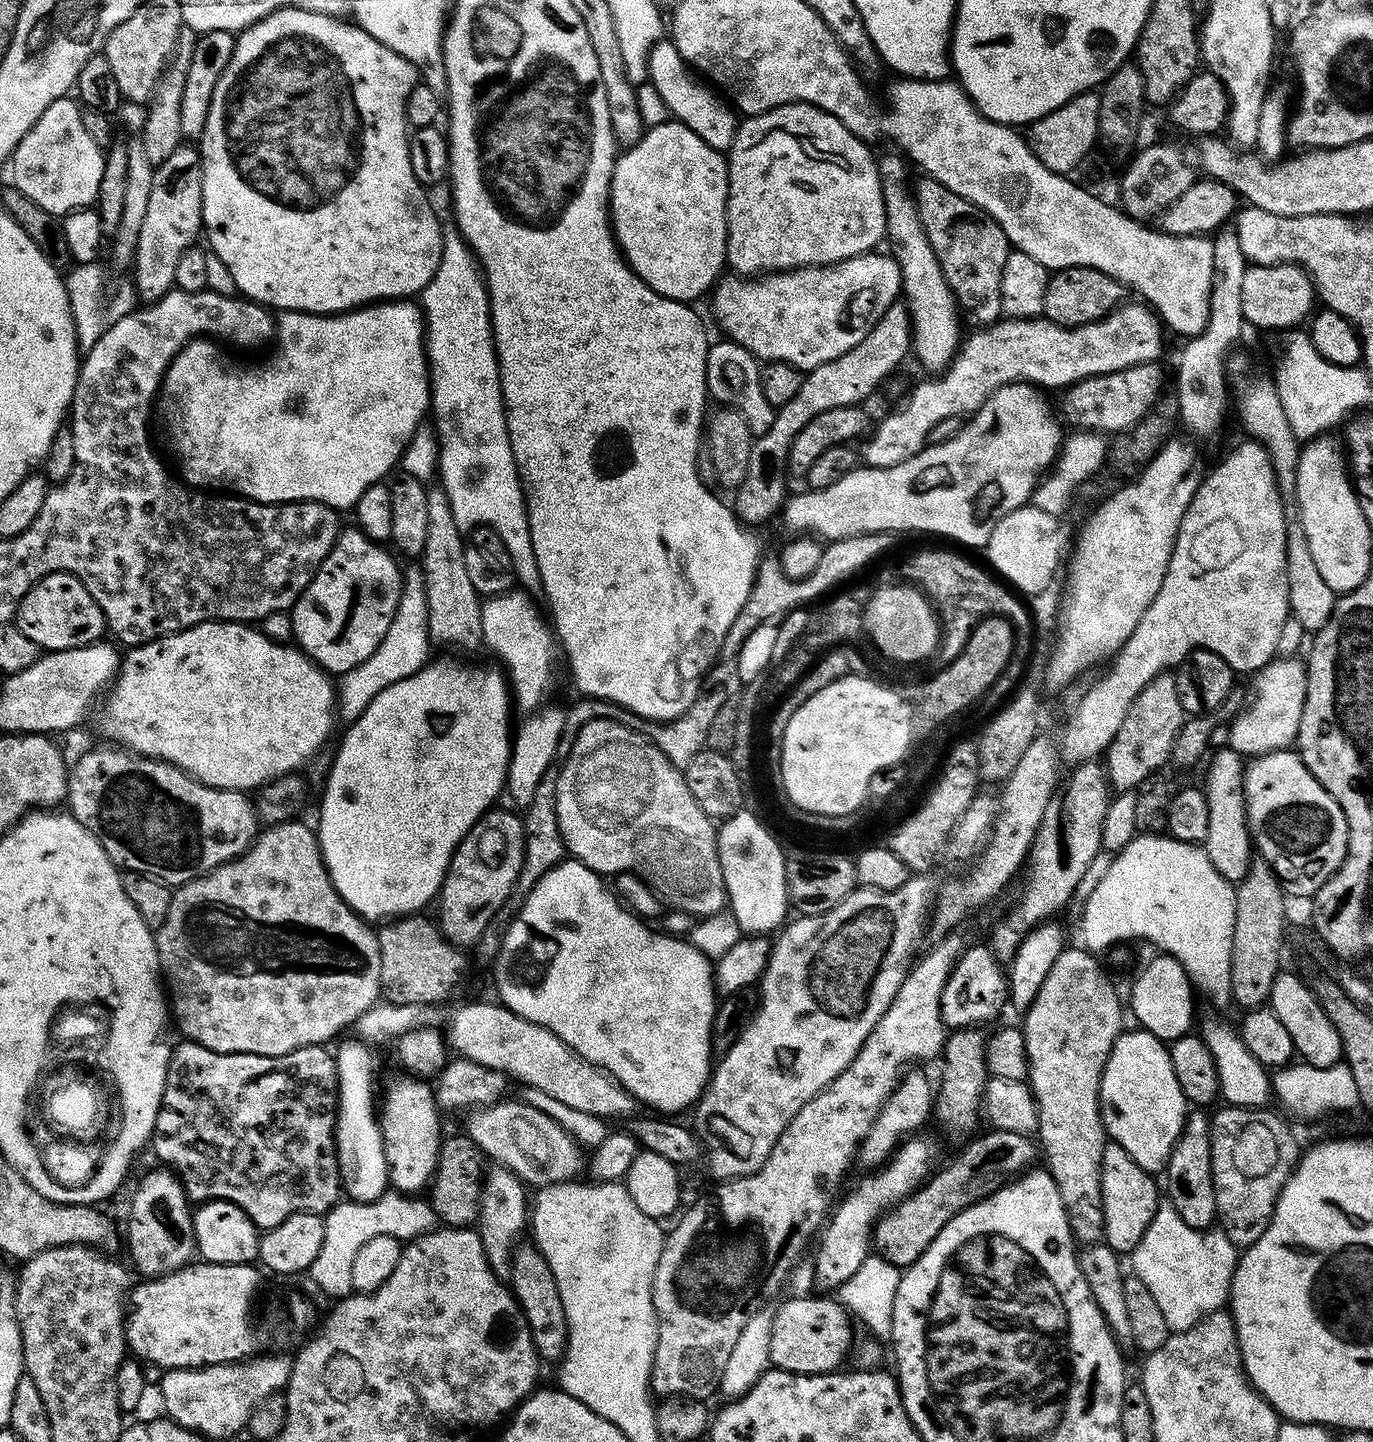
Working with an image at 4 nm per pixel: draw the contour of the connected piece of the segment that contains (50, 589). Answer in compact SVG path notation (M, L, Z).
M69 572L46 574L46 578L30 586L22 602L18 602L14 623L22 634L26 634L26 638L32 639L44 652L74 650L95 644L106 632L104 615L98 602L94 602L84 583Z

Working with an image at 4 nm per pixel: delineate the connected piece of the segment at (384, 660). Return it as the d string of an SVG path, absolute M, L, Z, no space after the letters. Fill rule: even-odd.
M412 566L409 572L407 569L403 573L400 597L398 598L398 610L390 622L390 630L386 630L386 638L382 638L382 642L378 642L378 650L374 650L374 654L370 654L370 658L366 658L366 662L354 666L354 670L345 672L339 677L339 715L343 719L345 716L345 721L348 722L358 719L366 710L366 706L370 706L370 702L374 702L374 698L378 694L382 694L382 690L386 690L386 686L390 686L394 682L402 682L402 678L410 678L415 672L419 672L425 664L429 663L430 655L428 656L428 648L430 649L430 641L428 638L428 607L426 606L424 573L420 571L419 567Z

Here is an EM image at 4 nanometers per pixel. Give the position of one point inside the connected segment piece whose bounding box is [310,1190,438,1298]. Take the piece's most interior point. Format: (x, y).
(350, 1224)

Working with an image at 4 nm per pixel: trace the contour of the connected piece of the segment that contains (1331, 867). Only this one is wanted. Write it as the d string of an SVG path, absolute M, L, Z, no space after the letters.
M1296 750L1270 752L1249 759L1244 766L1244 801L1246 802L1248 833L1252 835L1252 842L1259 859L1265 860L1274 869L1276 877L1283 884L1284 891L1289 897L1305 896L1305 898L1311 898L1315 896L1316 891L1340 869L1348 853L1348 823L1346 822L1346 814L1342 814L1342 806L1338 806L1338 802L1334 802L1334 798L1330 798L1330 794L1326 789L1316 781L1314 774L1310 774L1310 770L1302 762L1299 751Z

